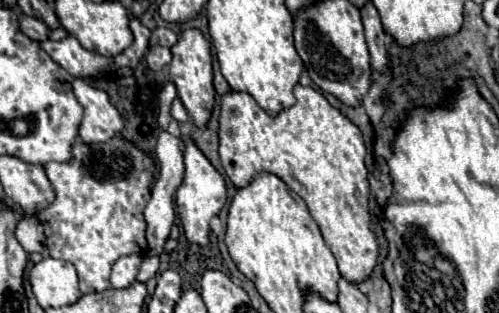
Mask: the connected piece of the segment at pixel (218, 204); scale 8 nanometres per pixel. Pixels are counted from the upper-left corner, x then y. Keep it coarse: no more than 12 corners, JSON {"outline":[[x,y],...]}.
{"outline":[[184,143],[176,191],[190,243],[206,247],[210,219],[226,205],[224,177]]}

